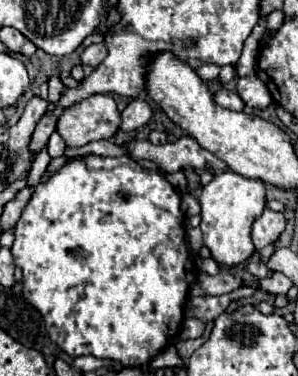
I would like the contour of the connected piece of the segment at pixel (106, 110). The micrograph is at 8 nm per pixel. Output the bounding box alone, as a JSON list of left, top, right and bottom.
[57,94,119,148]

